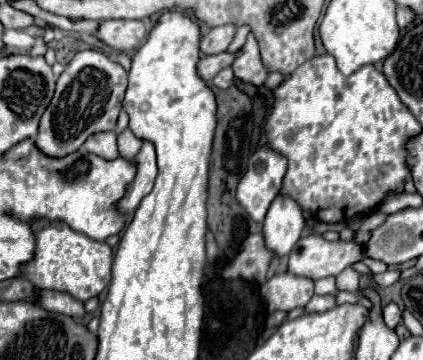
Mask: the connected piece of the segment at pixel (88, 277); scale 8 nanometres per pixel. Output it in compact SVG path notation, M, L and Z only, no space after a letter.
M39 220L33 224L33 232L37 238L35 258L21 268L21 276L25 276L37 288L65 292L81 302L87 302L89 298L97 298L109 286L113 250L107 242L91 240L85 234L71 230L61 220Z

